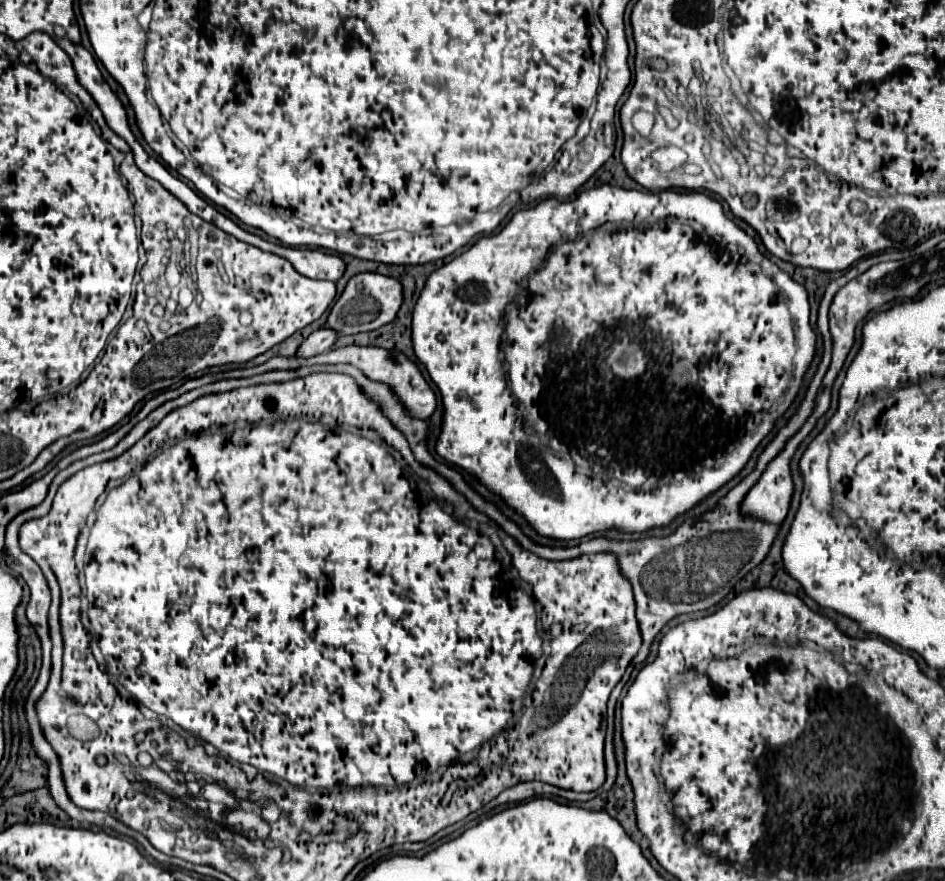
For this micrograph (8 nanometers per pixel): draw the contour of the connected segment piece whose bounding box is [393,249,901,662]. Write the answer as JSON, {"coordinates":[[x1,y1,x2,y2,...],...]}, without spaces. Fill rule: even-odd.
{"coordinates":[[901,249,886,250,877,255,861,259,856,268,852,267,841,277,831,281,821,299,818,309,817,328,823,338,823,355,821,362,817,368,815,375,810,381,806,389,804,398,799,403,796,413,788,420,786,425,782,427,771,442,764,448,758,457,758,461,748,476,745,476,739,484,731,488,713,510,707,510,701,514,699,522,681,522,669,536,665,538,639,538,639,540,609,540,605,536,599,538,591,538,583,544,577,544,573,548,553,548,553,546,541,546,537,542,533,542,531,538,527,538,521,530,521,526,513,520,509,520,491,500,483,498,475,488,471,488,471,484,463,478,461,472,457,472,455,468,441,464,439,460,435,460,435,456,429,452,427,448,427,434,429,434,429,422,427,420,419,420,413,418,407,408,401,404,401,400,397,400,397,408,393,408,393,422,397,422,397,428,403,428,413,454,417,456,417,460,421,460,421,464,433,468,437,474,445,476,461,494,467,496,467,500,481,512,485,512,489,518,493,518,507,534,515,536,515,540,527,548,529,552,537,552,537,556,547,558,547,560,565,560,571,556,581,556,585,552,603,552,603,548,609,548,609,552,617,552,619,560,621,560,621,570,629,576,633,592,635,592,635,600,637,600,637,620,641,624,641,632,643,632,643,646,641,652,633,658,633,662,643,662,649,656,651,644,655,640,655,636,661,632,661,628,673,620,675,616,681,614,691,614,691,612,699,612,699,610,709,610,713,606,717,606,733,588,735,584,757,564,761,564,761,560,767,556,773,538,777,534,779,526,773,524,761,524,761,522,753,522,753,520,745,520,739,514,739,504,741,504,747,490,757,482,761,472,765,470,767,464,777,456,783,449,785,442,794,436,805,423,805,420,813,412,815,407,815,396,819,391,819,386,823,380,825,372,831,362,832,354,832,338,829,331,829,308,835,294,850,280,856,278,859,274,867,271,871,266,887,262,891,260,901,260],[859,272,859,273,858,273],[729,506,737,506,737,510,731,510]]}

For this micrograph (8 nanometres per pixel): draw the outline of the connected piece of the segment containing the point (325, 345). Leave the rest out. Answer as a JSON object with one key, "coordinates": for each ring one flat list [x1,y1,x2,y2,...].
{"coordinates":[[319,328,299,346,297,354,303,356,303,358,309,358,309,356,315,356,315,354,321,354,321,352,329,352,335,342,337,342,337,330]]}

